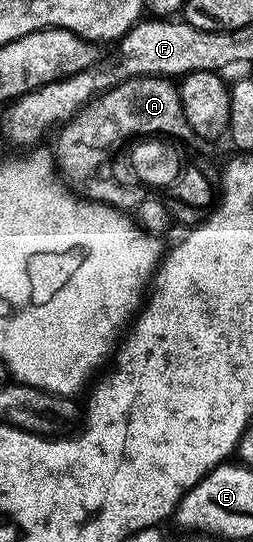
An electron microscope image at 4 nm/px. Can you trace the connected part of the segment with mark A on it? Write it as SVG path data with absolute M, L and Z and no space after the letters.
M136 76L102 92L62 127L58 133L57 168L78 195L100 202L119 200L119 188L123 188L123 184L111 184L115 176L107 172L107 168L111 168L107 160L111 160L115 144L123 144L123 136L131 136L131 132L175 132L175 136L187 136L188 126L179 89L170 79Z

